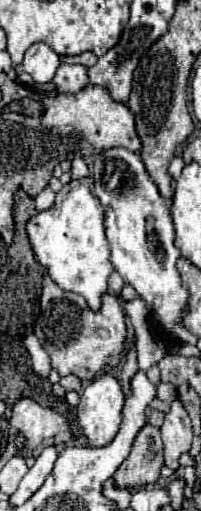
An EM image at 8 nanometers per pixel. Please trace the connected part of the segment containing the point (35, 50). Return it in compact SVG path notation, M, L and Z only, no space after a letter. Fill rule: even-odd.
M33 43L25 51L25 59L21 63L21 71L29 73L35 83L45 85L53 79L57 67L59 67L59 55L45 43Z

